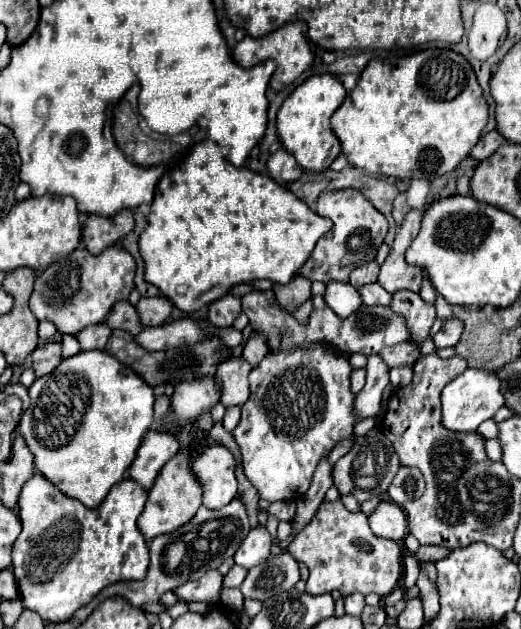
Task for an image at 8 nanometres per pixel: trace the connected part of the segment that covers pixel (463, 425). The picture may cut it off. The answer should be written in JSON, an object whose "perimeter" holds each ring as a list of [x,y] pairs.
{"perimeter":[[[468,367],[442,391],[442,423],[450,431],[476,431],[480,423],[492,419],[494,413],[504,407],[504,395],[500,387],[500,377],[496,371],[472,369]]]}

